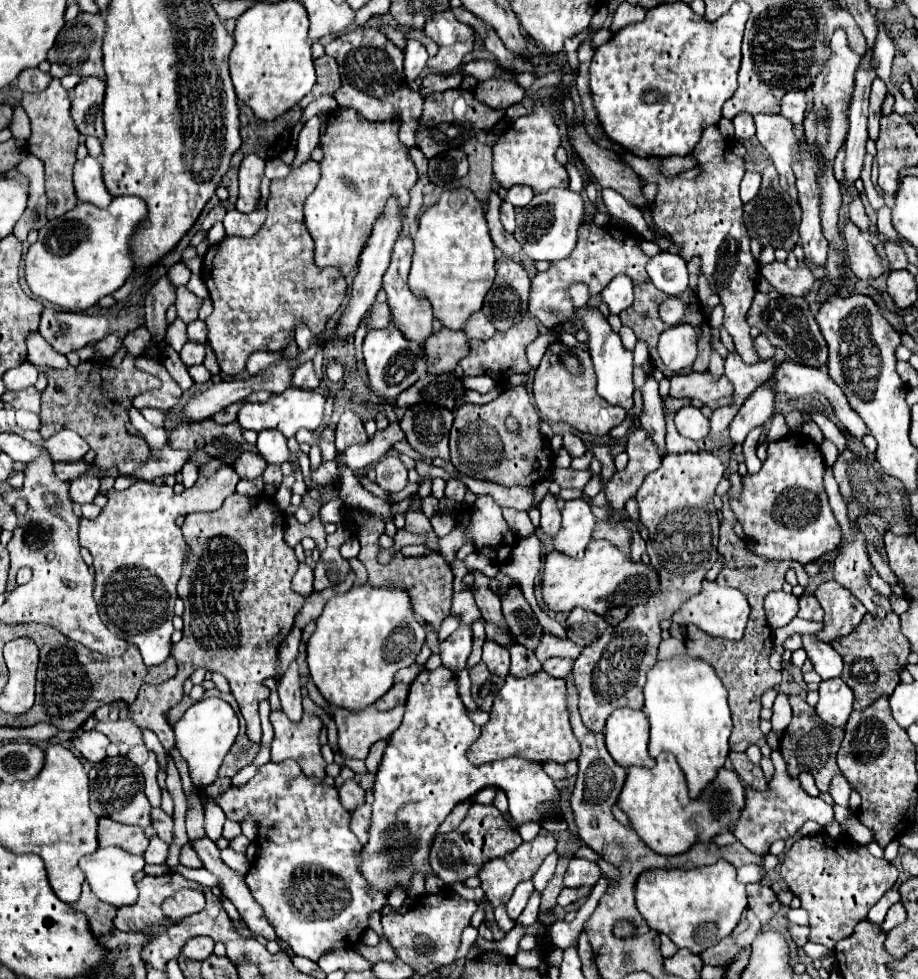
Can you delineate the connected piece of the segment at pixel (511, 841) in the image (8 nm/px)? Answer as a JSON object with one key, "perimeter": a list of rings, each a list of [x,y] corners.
{"perimeter":[[[472,802],[464,822],[448,832],[448,834],[440,834],[434,838],[432,850],[430,850],[430,864],[432,864],[432,872],[444,882],[444,886],[454,886],[456,882],[464,882],[466,878],[478,876],[480,868],[494,858],[506,856],[508,852],[514,852],[516,846],[522,844],[522,838],[516,830],[512,830],[504,816],[498,812],[496,806],[484,806],[484,804],[476,804]]]}

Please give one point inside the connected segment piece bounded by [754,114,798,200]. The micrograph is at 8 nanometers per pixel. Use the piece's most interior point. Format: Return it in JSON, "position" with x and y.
{"position":[774,133]}

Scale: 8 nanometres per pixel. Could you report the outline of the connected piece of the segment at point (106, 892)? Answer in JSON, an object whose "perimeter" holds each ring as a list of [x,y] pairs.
{"perimeter":[[[108,846],[108,848],[98,848],[94,854],[88,854],[80,860],[80,868],[86,874],[86,880],[92,888],[92,892],[102,900],[108,902],[112,906],[128,906],[134,904],[138,898],[138,888],[136,888],[136,880],[134,874],[140,872],[144,868],[143,855],[130,854],[124,852],[122,848],[116,846]]]}

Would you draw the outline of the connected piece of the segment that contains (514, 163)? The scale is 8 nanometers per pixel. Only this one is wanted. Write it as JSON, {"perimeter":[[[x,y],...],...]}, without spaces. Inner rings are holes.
{"perimeter":[[[534,102],[530,114],[512,122],[510,130],[506,130],[494,144],[494,178],[500,186],[510,188],[516,184],[528,184],[534,194],[546,192],[554,186],[568,188],[566,168],[556,160],[556,148],[562,144],[560,126],[552,114],[548,102]]]}

